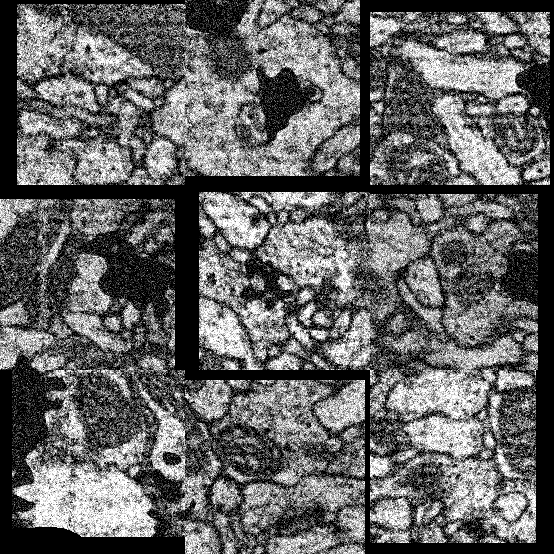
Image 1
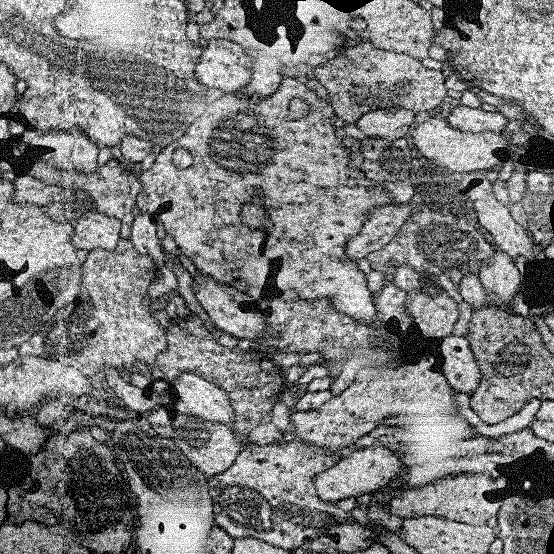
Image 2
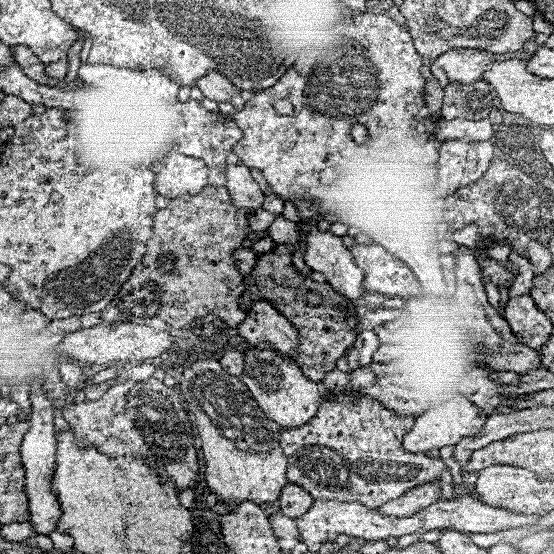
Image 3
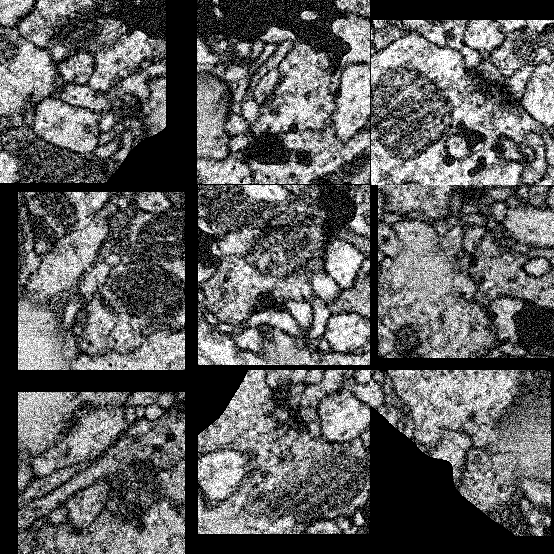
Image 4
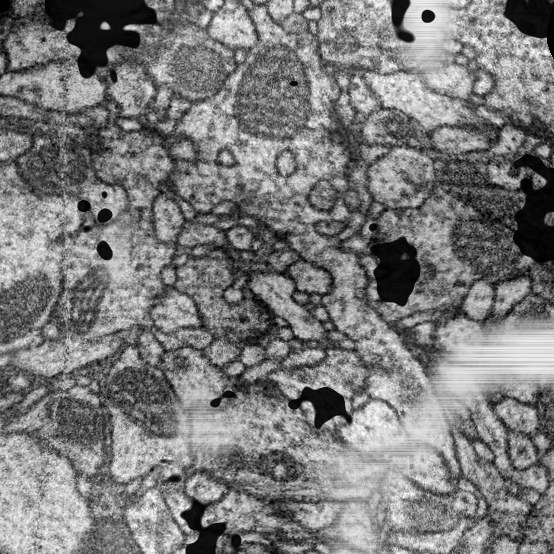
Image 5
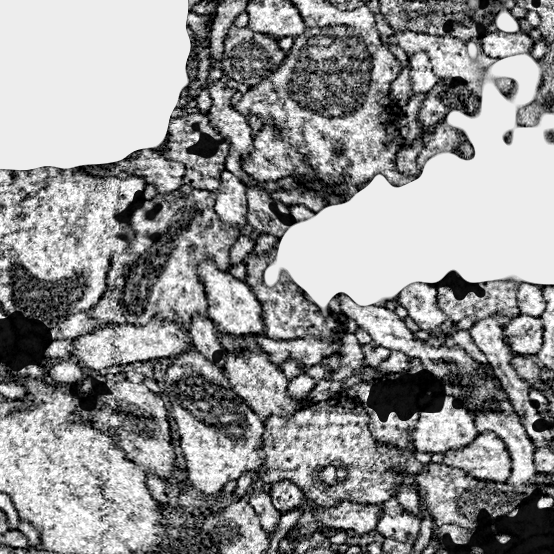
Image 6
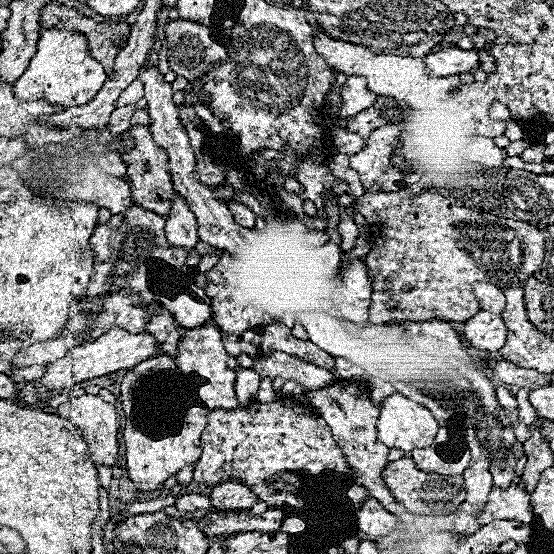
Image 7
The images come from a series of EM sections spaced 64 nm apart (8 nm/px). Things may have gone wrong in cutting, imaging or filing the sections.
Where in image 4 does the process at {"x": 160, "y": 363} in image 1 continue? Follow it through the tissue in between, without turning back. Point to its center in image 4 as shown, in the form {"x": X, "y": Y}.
{"x": 158, "y": 201}

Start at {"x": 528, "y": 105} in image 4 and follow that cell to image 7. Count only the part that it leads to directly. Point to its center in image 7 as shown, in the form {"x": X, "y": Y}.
{"x": 395, "y": 155}

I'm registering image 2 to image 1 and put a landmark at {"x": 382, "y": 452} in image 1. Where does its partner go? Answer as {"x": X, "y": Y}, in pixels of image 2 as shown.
{"x": 386, "y": 551}

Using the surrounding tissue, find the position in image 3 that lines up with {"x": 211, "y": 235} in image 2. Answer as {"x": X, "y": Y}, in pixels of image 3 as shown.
{"x": 313, "y": 180}

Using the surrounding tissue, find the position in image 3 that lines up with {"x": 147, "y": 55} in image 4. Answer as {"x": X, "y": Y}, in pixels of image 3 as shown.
{"x": 356, "y": 534}

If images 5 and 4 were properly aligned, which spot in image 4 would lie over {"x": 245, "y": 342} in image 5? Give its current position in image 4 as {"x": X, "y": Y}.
{"x": 217, "y": 119}

